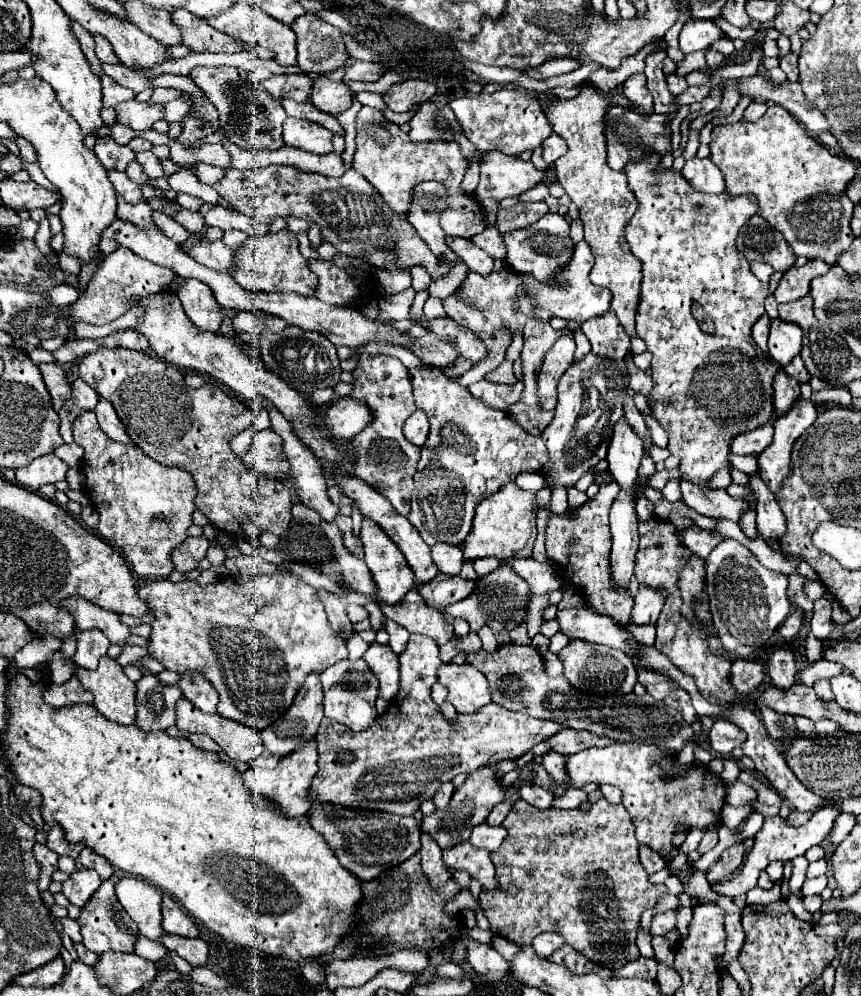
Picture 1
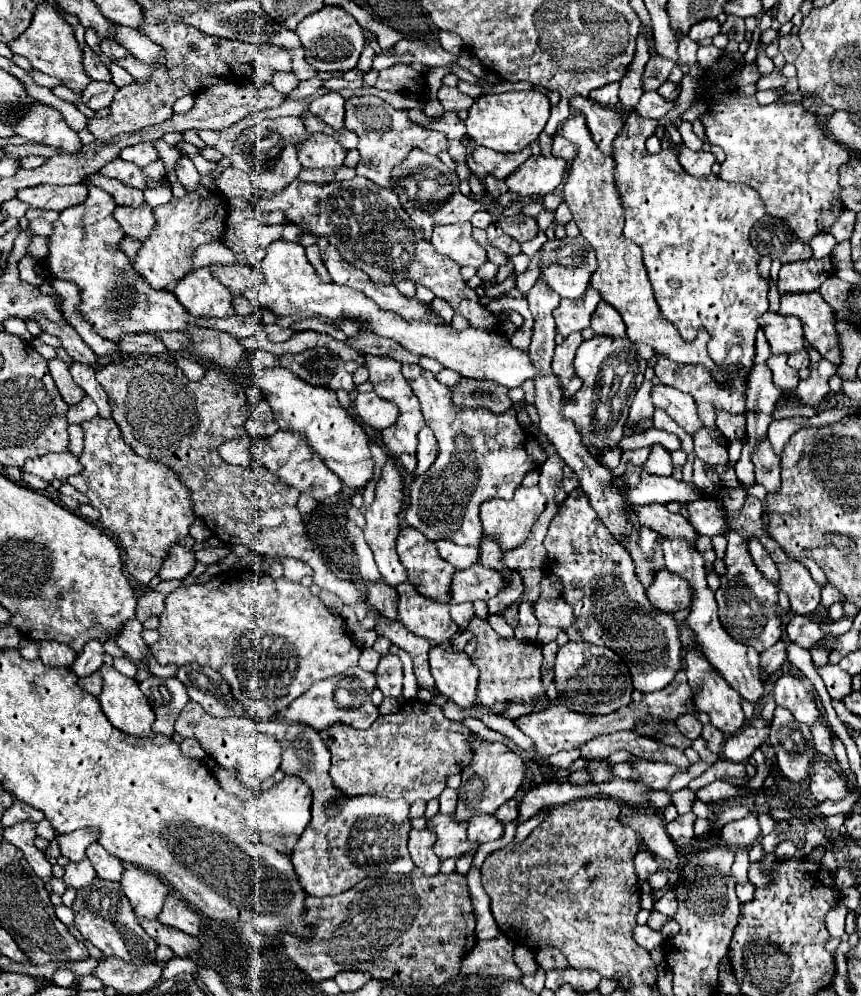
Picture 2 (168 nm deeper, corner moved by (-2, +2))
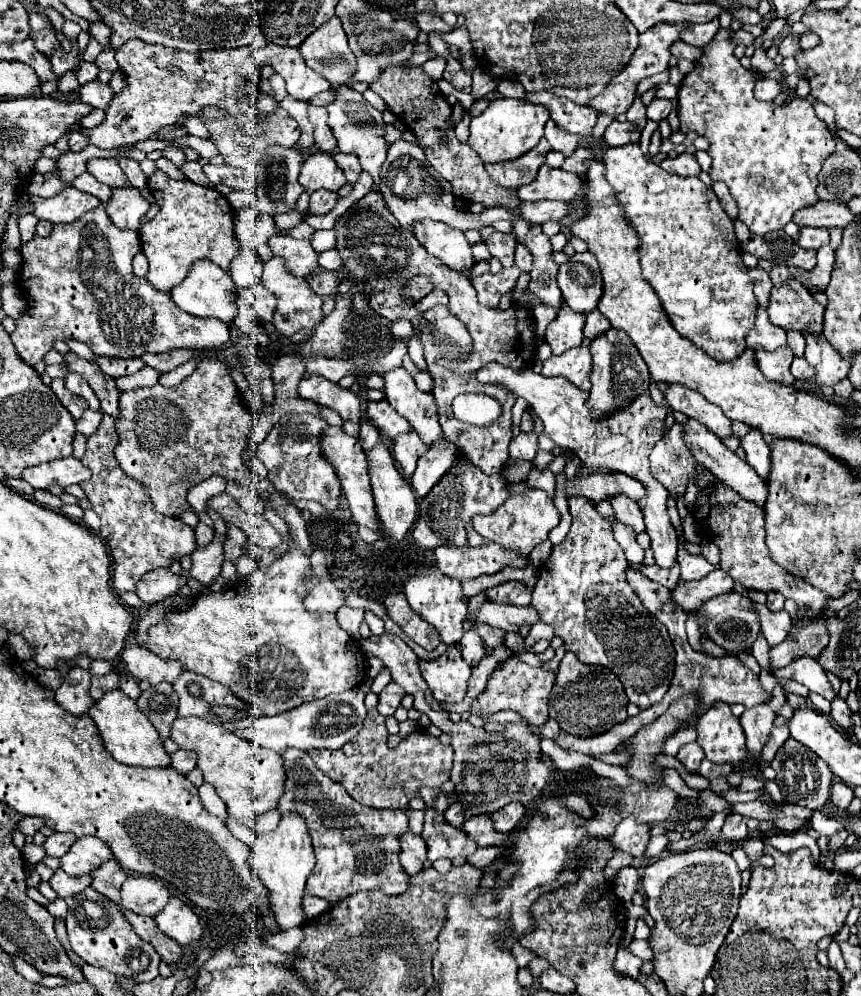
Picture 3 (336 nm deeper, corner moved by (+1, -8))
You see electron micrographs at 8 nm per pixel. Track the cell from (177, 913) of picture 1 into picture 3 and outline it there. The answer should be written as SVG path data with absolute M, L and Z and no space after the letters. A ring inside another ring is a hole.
M177 896L169 898L167 906L155 916L155 922L163 934L177 940L181 946L187 946L201 938L201 924L197 914Z

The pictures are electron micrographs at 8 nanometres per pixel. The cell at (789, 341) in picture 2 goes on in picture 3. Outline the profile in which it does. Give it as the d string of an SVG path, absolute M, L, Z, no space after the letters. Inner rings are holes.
M763 308L757 310L757 322L755 322L755 328L747 334L747 348L749 350L767 350L767 352L773 352L781 346L787 344L787 336L785 336L785 330L771 324L769 322L769 316Z

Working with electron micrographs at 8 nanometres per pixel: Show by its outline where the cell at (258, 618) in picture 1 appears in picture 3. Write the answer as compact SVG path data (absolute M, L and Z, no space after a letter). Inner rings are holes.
M289 542L289 552L281 560L277 560L269 568L255 568L251 580L235 586L235 590L229 588L221 592L209 592L195 598L195 602L187 610L167 612L167 618L163 622L147 630L149 640L145 648L161 656L163 660L181 662L185 670L193 670L221 682L233 694L237 694L237 698L253 704L265 716L293 710L303 702L325 698L333 692L351 690L361 684L365 676L363 654L359 652L357 642L337 624L335 614L309 612L305 608L305 578L309 574L309 560L305 560L301 550L297 550L297 546Z

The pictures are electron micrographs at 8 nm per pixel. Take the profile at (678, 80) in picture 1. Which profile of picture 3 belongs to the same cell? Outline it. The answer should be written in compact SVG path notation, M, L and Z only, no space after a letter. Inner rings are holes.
M655 98L649 106L647 106L647 118L653 122L659 122L663 118L669 116L669 112L677 110L677 100L669 100L669 98Z

